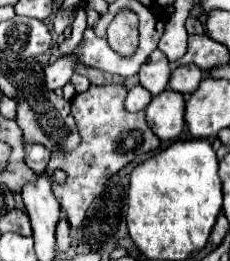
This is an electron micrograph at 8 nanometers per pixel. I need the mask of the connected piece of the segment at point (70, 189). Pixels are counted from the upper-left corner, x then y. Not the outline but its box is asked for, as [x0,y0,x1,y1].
[48,85,160,227]

